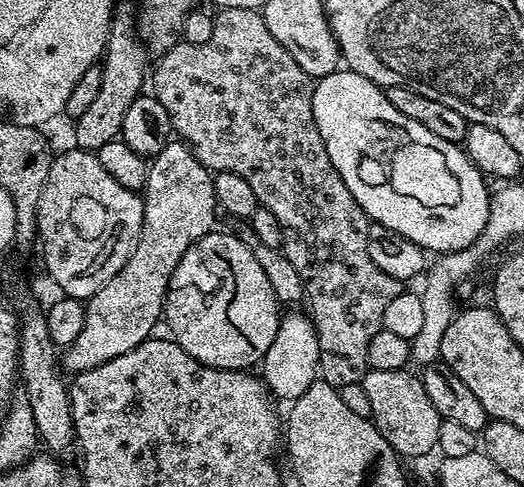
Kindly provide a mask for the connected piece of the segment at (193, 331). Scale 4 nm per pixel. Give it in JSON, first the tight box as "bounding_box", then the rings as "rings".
{"bounding_box":[163,229,279,371],"rings":[[[214,229],[198,241],[196,254],[201,254],[201,263],[209,270],[209,275],[217,279],[217,292],[213,300],[205,295],[193,299],[193,291],[185,287],[181,295],[177,289],[165,296],[163,312],[164,326],[169,326],[168,334],[173,342],[181,346],[195,361],[221,371],[240,371],[252,368],[252,363],[260,364],[265,358],[279,322],[279,302],[263,273],[262,266],[255,261],[251,249],[237,234]]]}

